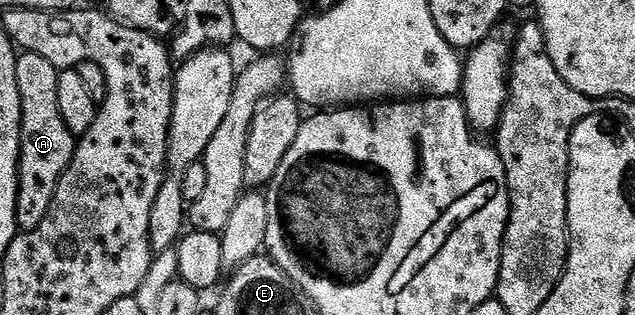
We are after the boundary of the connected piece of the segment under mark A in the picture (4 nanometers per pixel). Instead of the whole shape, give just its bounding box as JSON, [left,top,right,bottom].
[16,51,76,232]

